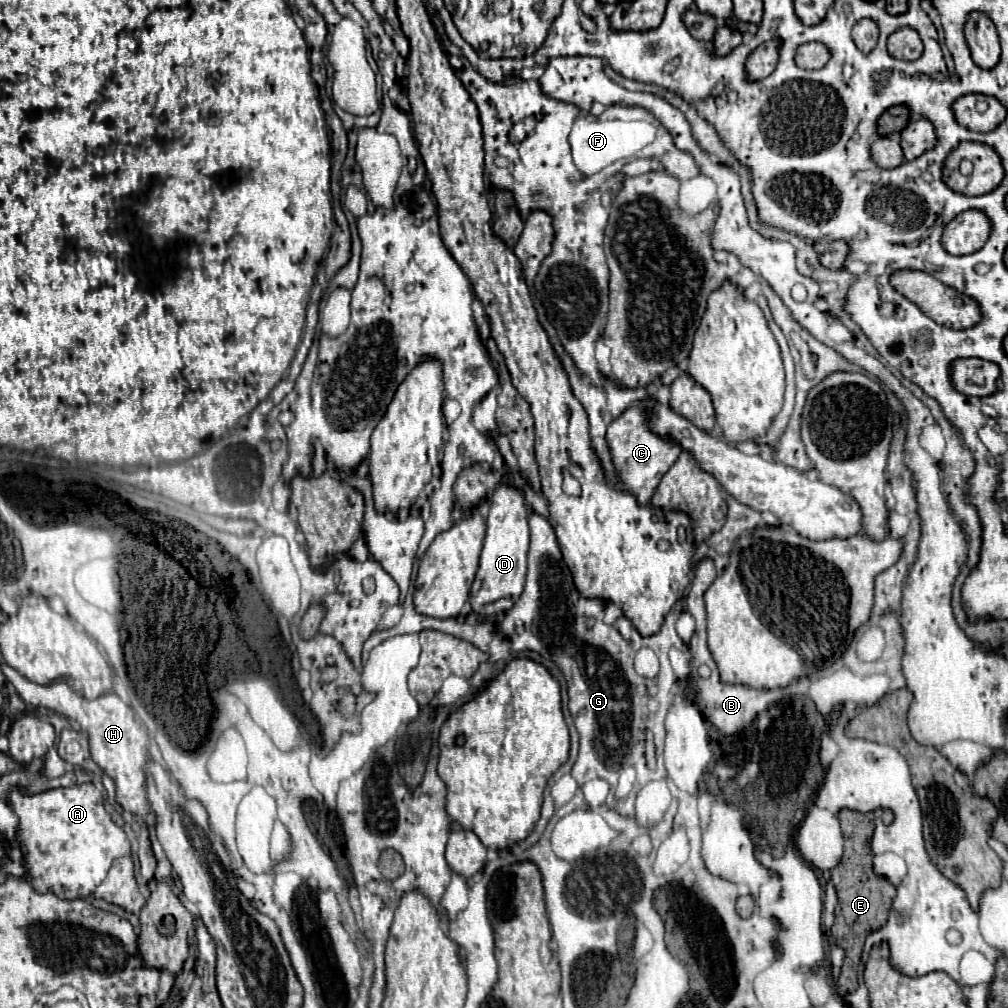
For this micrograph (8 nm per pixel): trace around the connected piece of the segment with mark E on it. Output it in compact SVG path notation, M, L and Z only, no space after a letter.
M842 809L838 813L838 819L842 825L842 833L846 837L846 851L840 865L832 871L834 887L838 891L838 909L836 909L836 921L830 933L834 941L846 951L846 961L842 965L842 973L838 979L838 985L840 985L838 993L846 995L858 987L858 965L860 965L864 939L868 937L870 931L880 929L886 923L892 899L896 897L896 887L872 871L870 839L874 831L874 813L858 813L858 811Z

